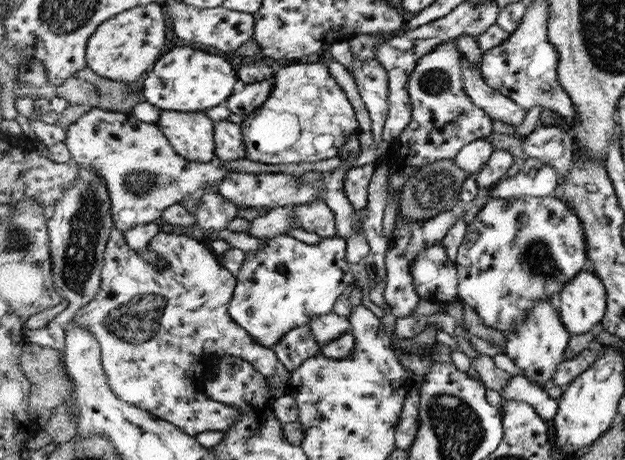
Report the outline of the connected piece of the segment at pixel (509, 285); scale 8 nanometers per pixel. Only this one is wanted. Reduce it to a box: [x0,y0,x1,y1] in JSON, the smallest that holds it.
[458,197,588,333]

